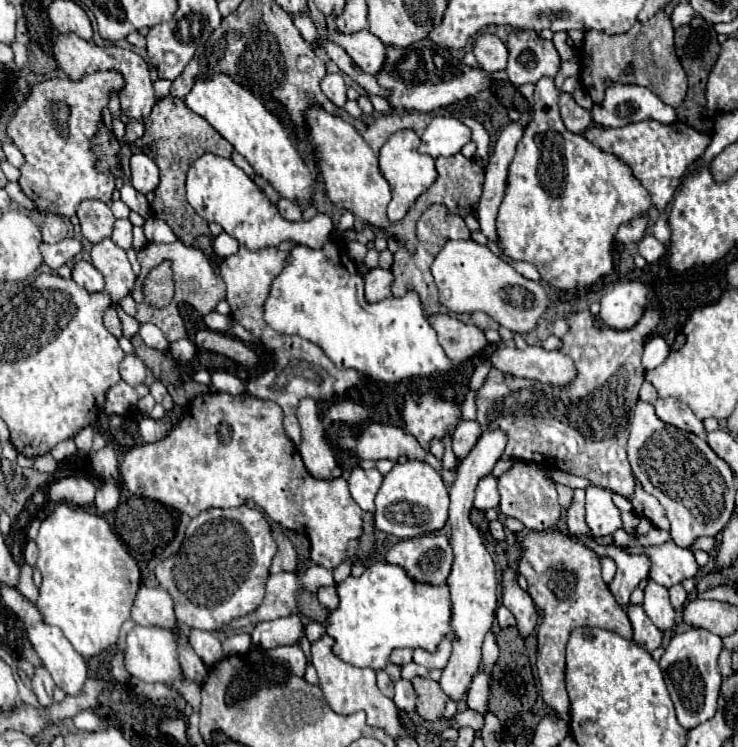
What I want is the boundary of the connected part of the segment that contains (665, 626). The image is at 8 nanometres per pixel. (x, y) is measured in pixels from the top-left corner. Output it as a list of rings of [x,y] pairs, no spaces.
[[[648,582],[644,590],[644,604],[642,604],[646,616],[662,630],[670,630],[674,626],[674,608],[670,606],[668,590],[656,582]]]

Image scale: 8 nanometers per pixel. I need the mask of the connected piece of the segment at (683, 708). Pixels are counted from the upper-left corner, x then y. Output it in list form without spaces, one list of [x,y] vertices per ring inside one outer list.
[[[696,628],[696,630],[676,634],[658,662],[664,674],[670,698],[674,702],[678,722],[686,730],[700,726],[700,722],[706,722],[708,718],[716,714],[716,700],[720,694],[720,684],[722,684],[722,676],[716,664],[720,650],[722,650],[720,636],[708,630]]]

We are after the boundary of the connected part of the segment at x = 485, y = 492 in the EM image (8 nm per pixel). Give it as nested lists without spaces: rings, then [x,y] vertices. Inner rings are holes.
[[[486,476],[478,482],[476,486],[476,496],[474,496],[474,508],[476,510],[490,510],[490,508],[496,508],[500,502],[500,494],[498,494],[498,488],[496,488],[496,478],[494,476]]]

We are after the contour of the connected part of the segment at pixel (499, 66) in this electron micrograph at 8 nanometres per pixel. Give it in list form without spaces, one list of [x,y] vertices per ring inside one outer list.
[[[480,34],[472,42],[472,52],[486,72],[504,70],[508,64],[508,48],[506,44],[494,34]]]

